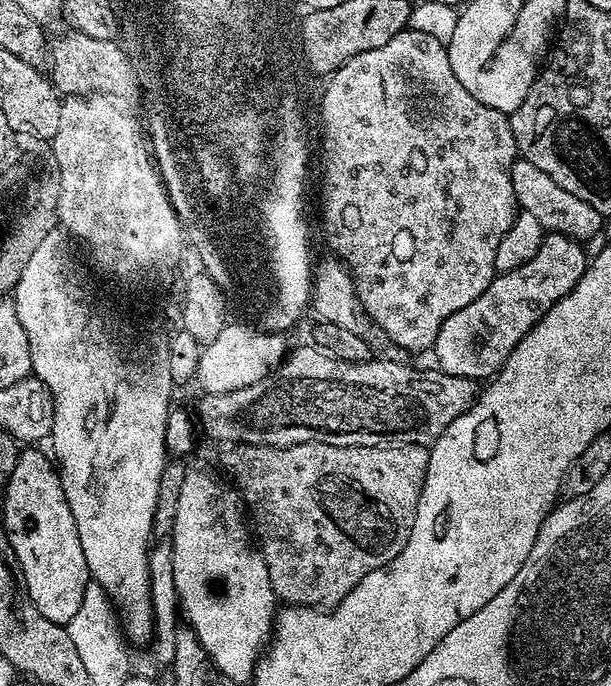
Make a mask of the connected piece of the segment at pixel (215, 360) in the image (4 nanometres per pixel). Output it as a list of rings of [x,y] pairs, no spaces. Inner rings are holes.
[[[248,324],[227,327],[214,342],[203,345],[196,371],[198,384],[210,396],[221,396],[230,390],[242,390],[262,378],[266,378],[286,355],[285,338],[279,331],[265,331]]]

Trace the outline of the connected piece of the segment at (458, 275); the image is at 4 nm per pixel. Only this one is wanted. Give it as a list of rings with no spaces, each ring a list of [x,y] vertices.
[[[411,30],[400,32],[394,38],[390,38],[390,42],[386,42],[386,46],[378,46],[375,50],[366,50],[366,54],[358,54],[354,58],[350,58],[337,72],[331,73],[327,80],[328,85],[324,88],[324,97],[320,100],[320,224],[324,227],[324,240],[328,243],[329,250],[332,251],[329,253],[351,272],[365,316],[383,332],[384,337],[398,345],[405,353],[424,352],[427,348],[429,351],[435,345],[442,322],[446,322],[446,318],[450,318],[450,314],[458,314],[458,310],[462,310],[462,306],[470,306],[470,302],[474,302],[474,298],[478,298],[478,294],[482,294],[482,290],[486,290],[486,286],[490,286],[490,282],[498,274],[494,266],[494,254],[498,254],[498,242],[502,242],[502,234],[506,234],[506,230],[510,230],[518,211],[514,182],[510,182],[512,163],[518,158],[516,139],[512,133],[512,121],[505,113],[494,110],[490,106],[482,106],[482,102],[478,102],[478,98],[474,98],[474,94],[470,94],[470,90],[466,90],[466,86],[462,86],[462,82],[458,82],[458,74],[454,74],[454,70],[450,66],[445,41],[430,38],[430,34],[421,32]]]

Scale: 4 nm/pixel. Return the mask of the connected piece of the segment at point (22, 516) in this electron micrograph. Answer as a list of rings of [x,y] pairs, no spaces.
[[[25,447],[12,477],[6,481],[12,487],[6,497],[6,534],[12,535],[14,551],[20,552],[22,574],[34,606],[50,622],[66,626],[78,614],[78,606],[82,606],[90,577],[82,542],[78,542],[78,526],[74,526],[74,514],[70,514],[70,502],[66,502],[57,465],[38,449]]]

